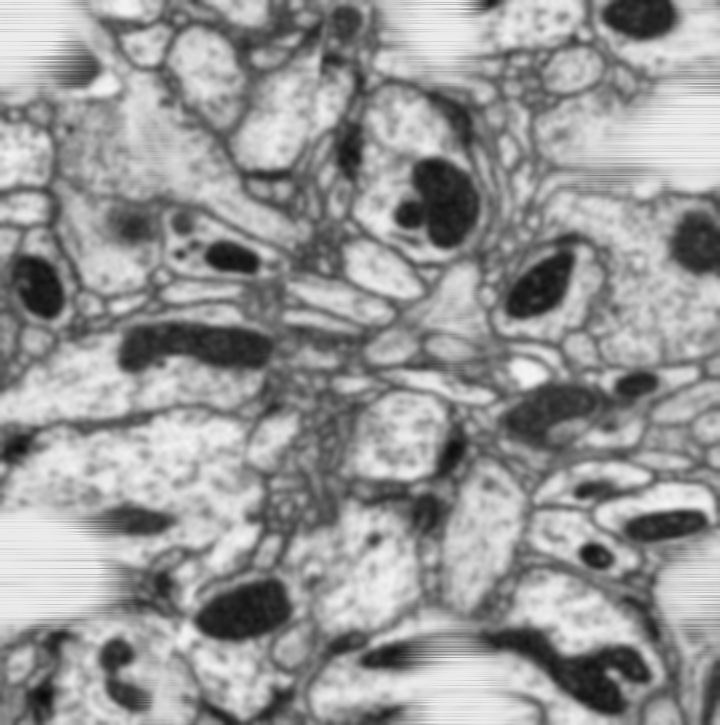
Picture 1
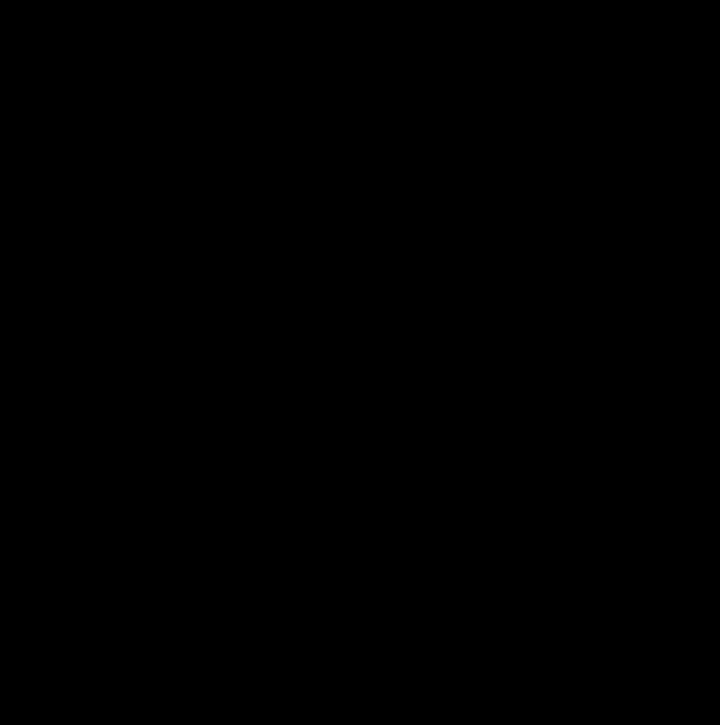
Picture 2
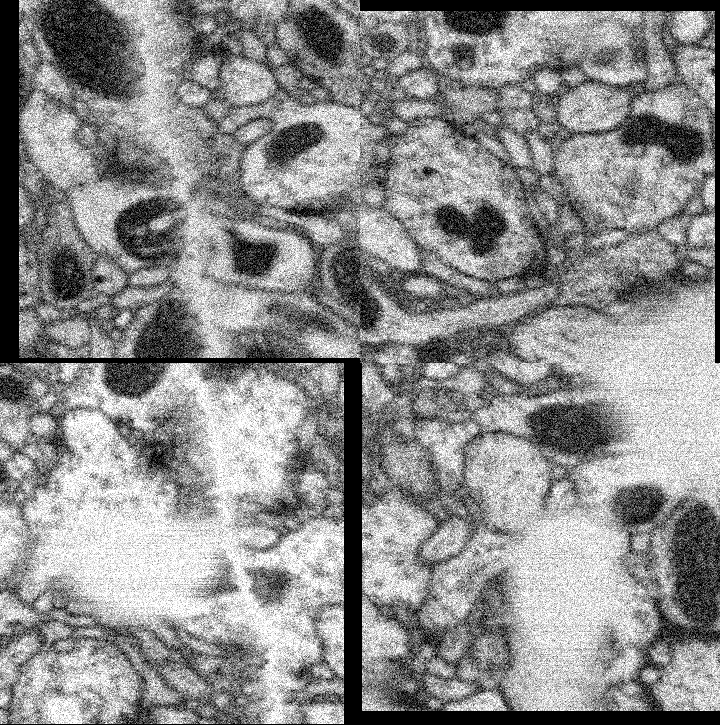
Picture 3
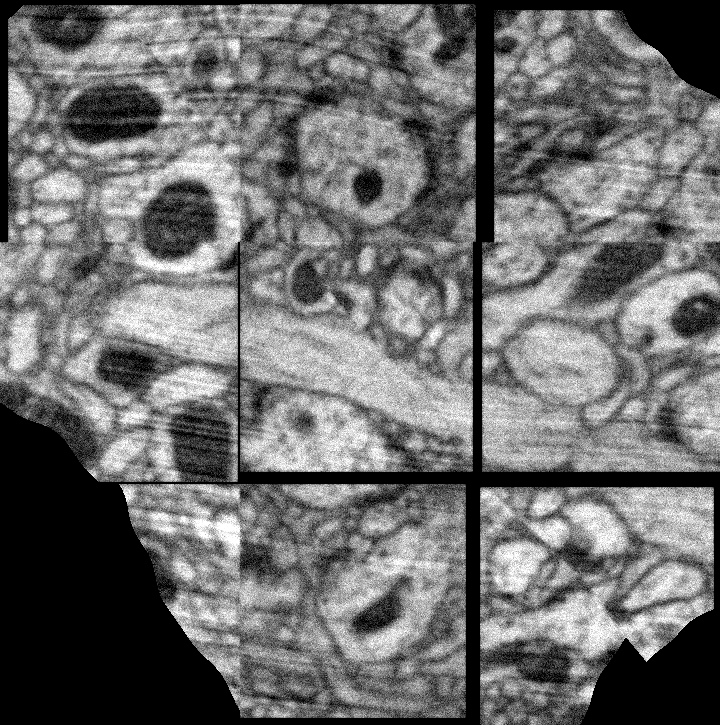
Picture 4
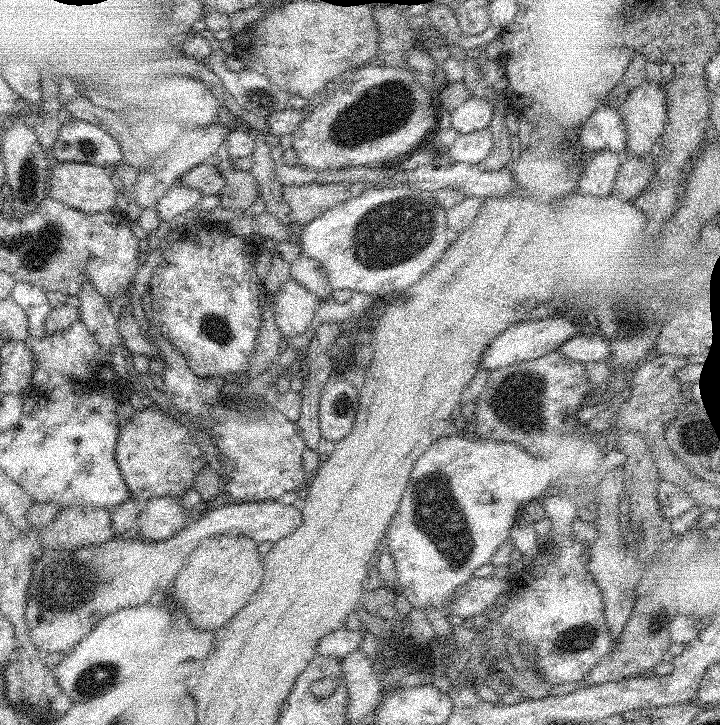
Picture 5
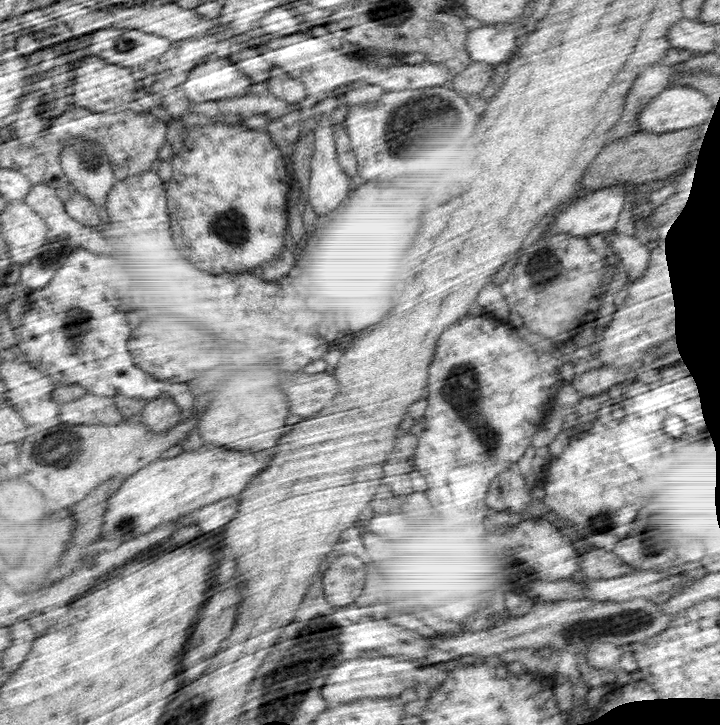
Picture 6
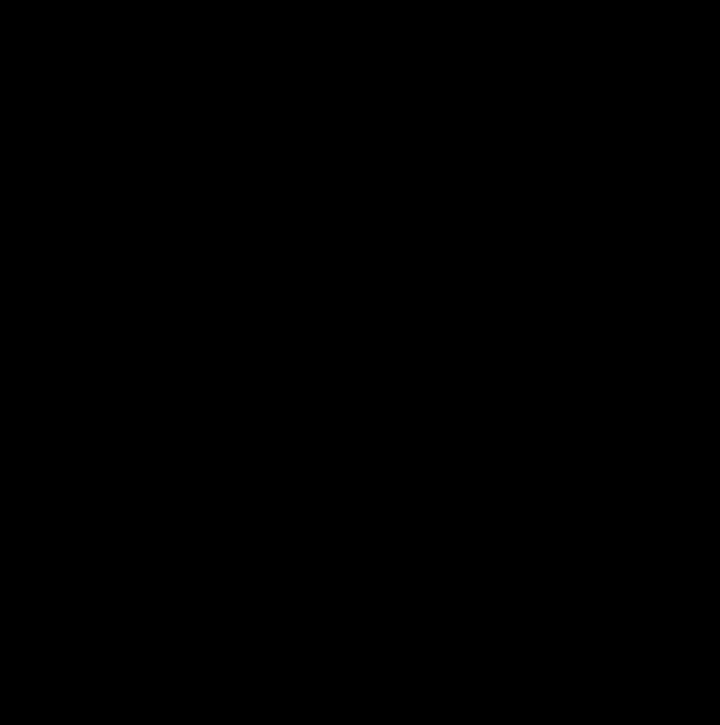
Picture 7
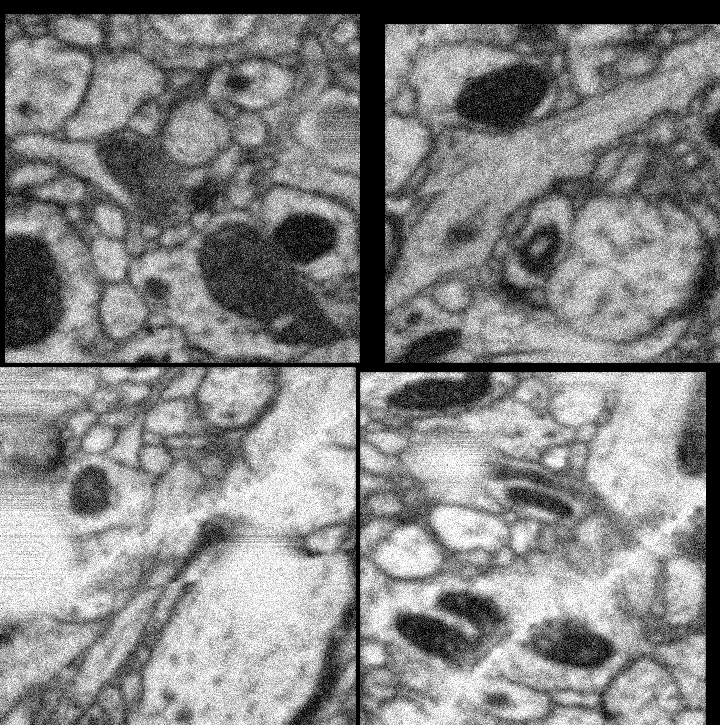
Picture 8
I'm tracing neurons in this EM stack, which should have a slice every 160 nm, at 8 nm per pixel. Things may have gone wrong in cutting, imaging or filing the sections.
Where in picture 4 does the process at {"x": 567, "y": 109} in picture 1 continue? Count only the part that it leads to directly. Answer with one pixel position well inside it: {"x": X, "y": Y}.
{"x": 446, "y": 57}

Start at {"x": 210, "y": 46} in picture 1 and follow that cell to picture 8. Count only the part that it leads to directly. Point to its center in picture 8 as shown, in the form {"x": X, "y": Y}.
{"x": 578, "y": 405}

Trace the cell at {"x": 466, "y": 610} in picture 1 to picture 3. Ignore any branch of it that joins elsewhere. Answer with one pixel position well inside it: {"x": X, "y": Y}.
{"x": 510, "y": 480}

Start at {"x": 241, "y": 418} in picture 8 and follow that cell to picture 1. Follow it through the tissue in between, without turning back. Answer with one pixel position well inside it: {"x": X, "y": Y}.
{"x": 551, "y": 294}

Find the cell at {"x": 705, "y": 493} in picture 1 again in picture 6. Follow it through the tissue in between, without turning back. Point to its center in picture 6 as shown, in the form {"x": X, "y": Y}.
{"x": 170, "y": 488}

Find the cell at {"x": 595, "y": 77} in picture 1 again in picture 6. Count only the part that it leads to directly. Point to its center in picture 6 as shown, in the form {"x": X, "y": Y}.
{"x": 102, "y": 88}

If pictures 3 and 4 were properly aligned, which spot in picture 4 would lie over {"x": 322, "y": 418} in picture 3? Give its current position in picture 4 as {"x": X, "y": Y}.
{"x": 377, "y": 380}

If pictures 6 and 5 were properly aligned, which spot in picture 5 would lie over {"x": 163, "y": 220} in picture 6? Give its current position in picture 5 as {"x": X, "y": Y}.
{"x": 149, "y": 316}

